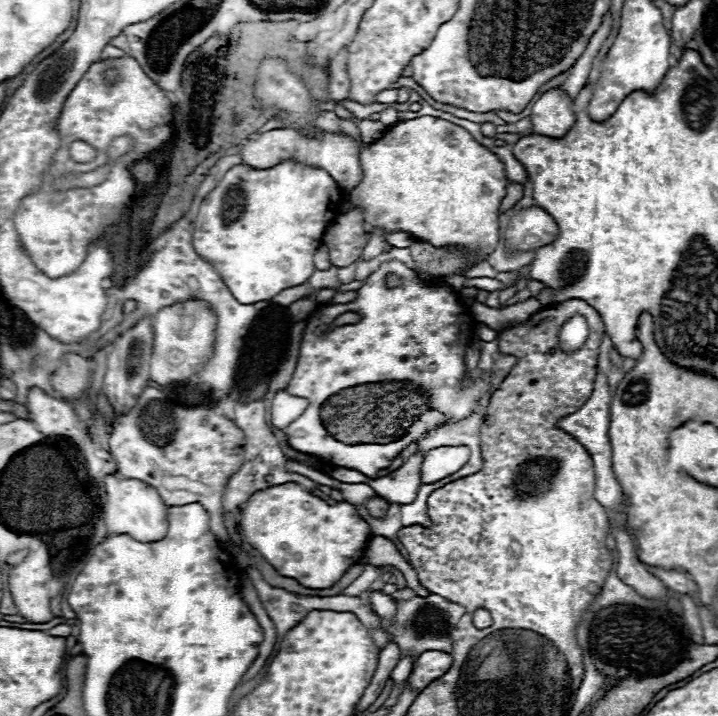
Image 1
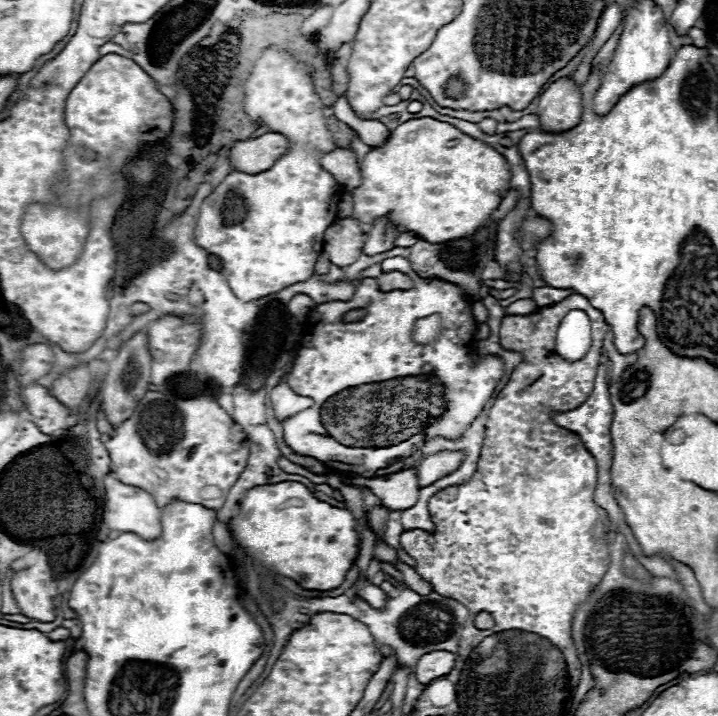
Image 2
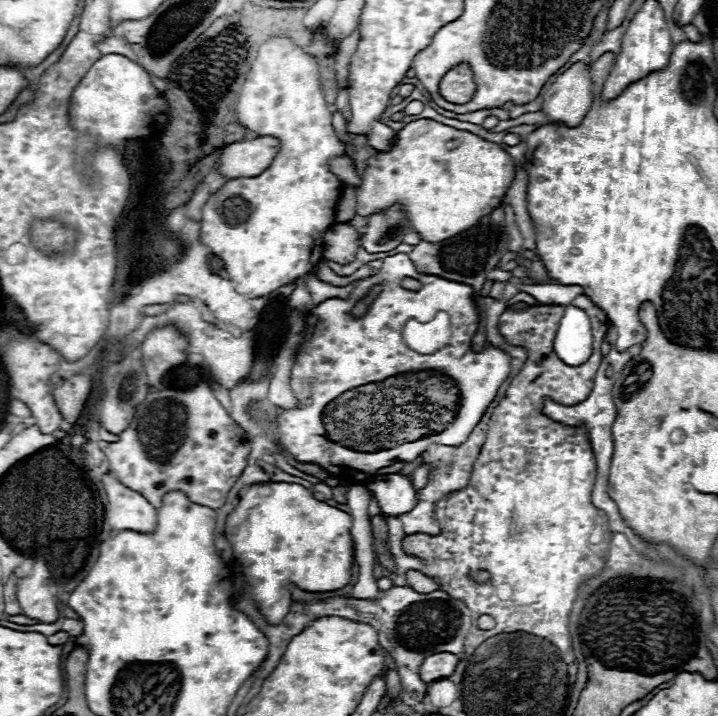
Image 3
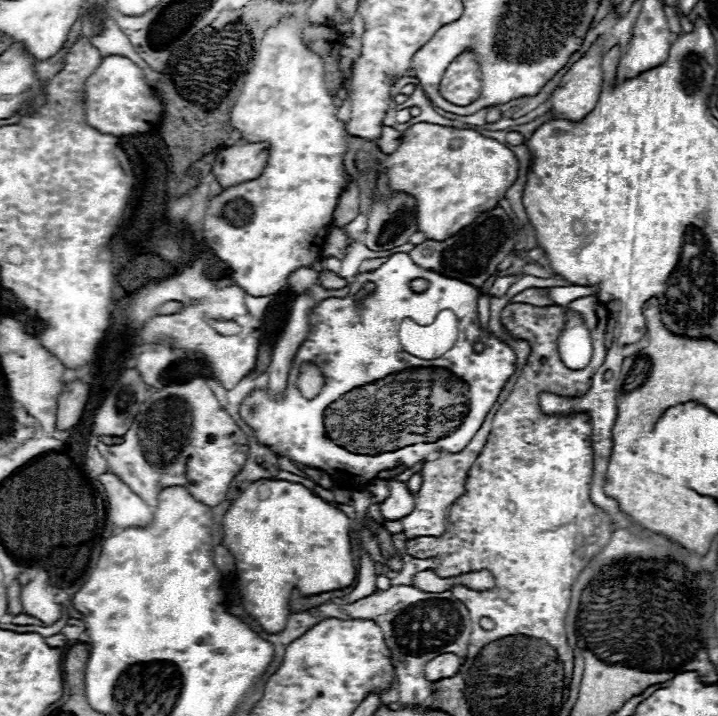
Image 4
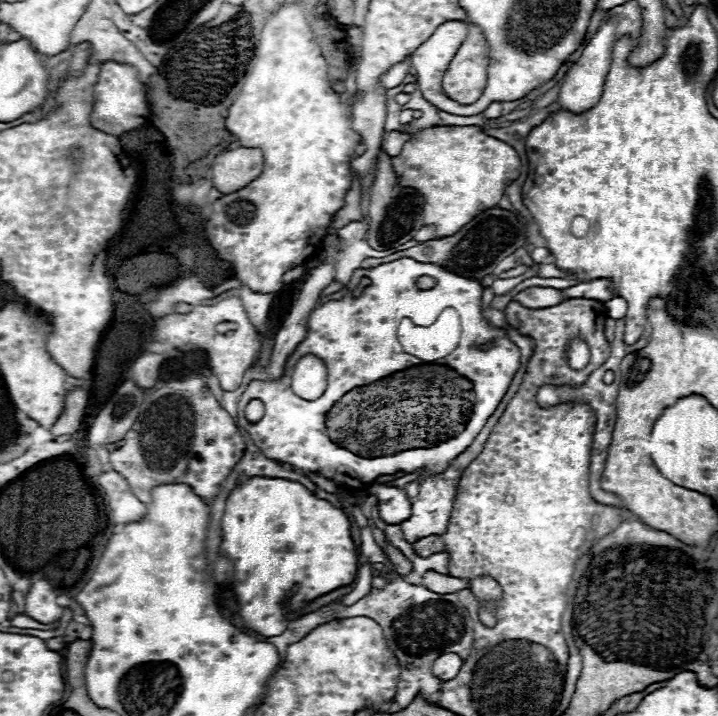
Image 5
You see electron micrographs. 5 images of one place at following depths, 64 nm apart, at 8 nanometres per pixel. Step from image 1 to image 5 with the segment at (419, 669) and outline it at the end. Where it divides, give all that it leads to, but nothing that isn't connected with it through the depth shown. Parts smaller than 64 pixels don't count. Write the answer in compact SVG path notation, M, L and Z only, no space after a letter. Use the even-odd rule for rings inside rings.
M442 654L440 658L434 660L432 664L432 674L440 680L450 680L458 674L460 666L462 666L462 658L458 654Z

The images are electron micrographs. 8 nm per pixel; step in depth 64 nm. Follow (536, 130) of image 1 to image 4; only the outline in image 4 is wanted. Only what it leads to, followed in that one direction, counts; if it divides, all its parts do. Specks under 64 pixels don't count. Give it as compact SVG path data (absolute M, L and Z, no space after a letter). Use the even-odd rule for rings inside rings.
M600 42L590 46L590 50L580 58L560 80L558 88L552 92L552 112L558 118L570 122L580 122L598 102L602 88L602 70L600 70L602 50Z

